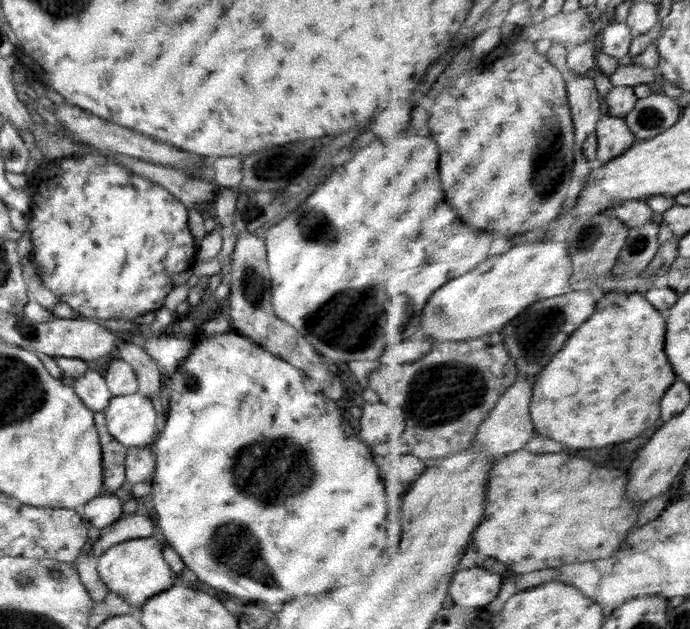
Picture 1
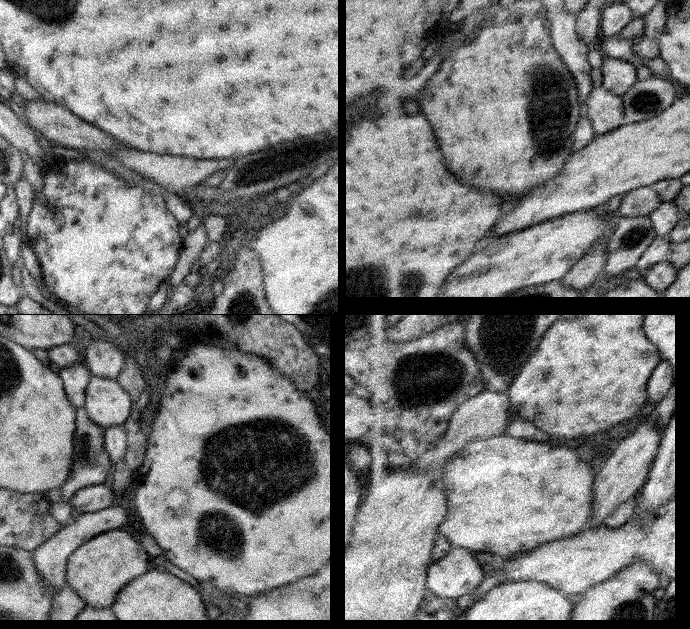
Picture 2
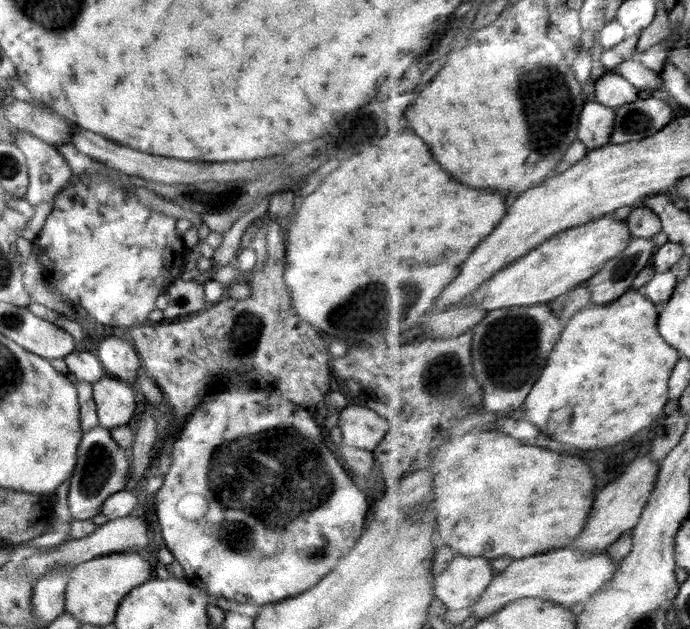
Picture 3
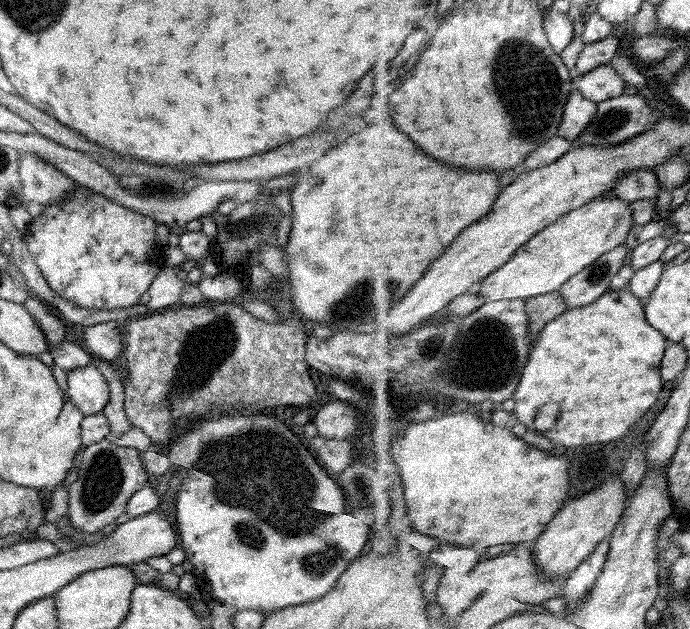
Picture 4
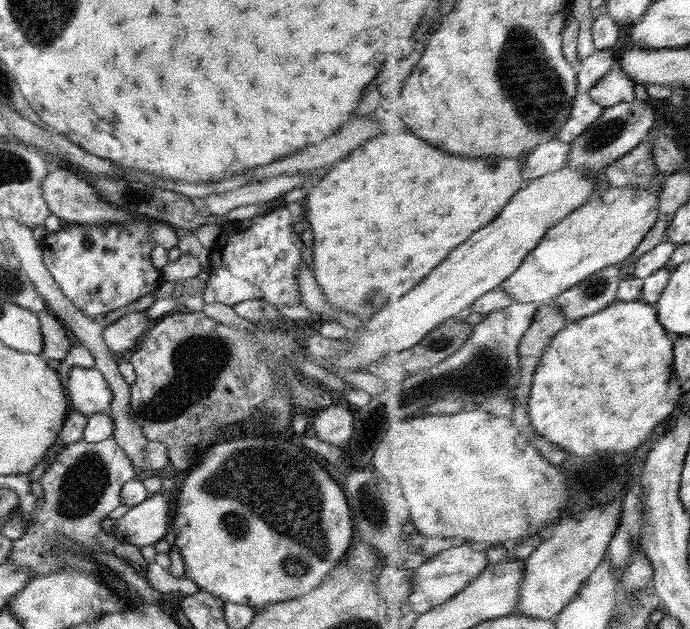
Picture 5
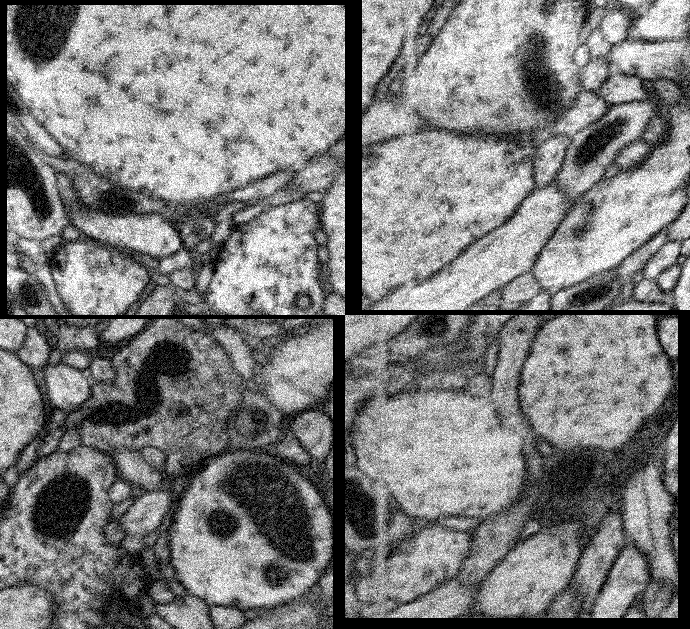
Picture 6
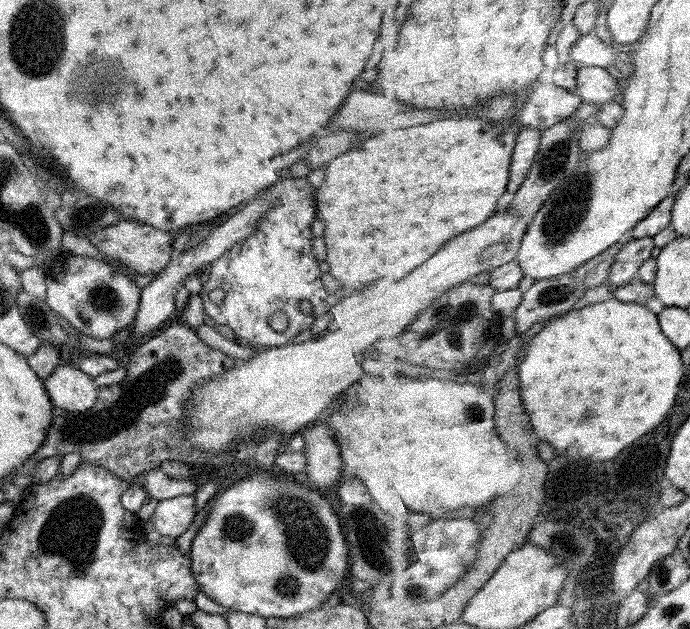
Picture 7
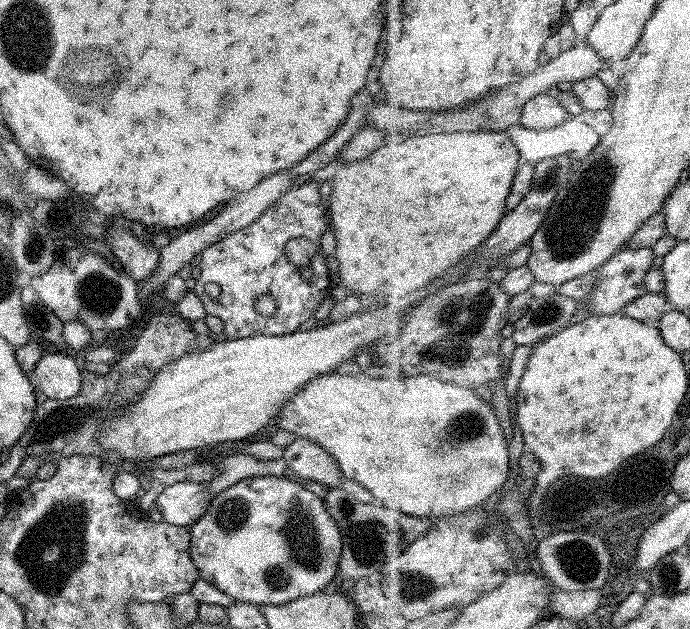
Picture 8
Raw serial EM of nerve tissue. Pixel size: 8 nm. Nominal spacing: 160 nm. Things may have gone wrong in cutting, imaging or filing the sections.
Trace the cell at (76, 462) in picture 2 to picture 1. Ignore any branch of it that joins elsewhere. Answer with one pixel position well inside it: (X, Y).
(113, 454)

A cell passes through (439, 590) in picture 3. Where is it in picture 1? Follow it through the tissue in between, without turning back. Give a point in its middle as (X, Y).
(477, 587)

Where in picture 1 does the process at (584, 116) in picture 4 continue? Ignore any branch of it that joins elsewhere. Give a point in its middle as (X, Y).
(616, 136)

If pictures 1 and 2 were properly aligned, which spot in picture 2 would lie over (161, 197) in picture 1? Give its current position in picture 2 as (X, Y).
(153, 196)

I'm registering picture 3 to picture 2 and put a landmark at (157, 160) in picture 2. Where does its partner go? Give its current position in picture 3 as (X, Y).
(165, 161)

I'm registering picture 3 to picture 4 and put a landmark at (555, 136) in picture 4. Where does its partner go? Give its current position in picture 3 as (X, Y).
(567, 141)

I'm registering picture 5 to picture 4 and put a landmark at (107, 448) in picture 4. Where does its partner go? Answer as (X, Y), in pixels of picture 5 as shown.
(95, 443)

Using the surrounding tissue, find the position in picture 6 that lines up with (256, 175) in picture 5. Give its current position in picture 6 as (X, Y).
(263, 179)

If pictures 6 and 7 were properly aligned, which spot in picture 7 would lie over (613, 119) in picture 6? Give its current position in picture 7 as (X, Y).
(592, 113)

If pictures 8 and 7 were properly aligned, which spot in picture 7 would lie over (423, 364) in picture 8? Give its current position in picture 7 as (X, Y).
(418, 353)

